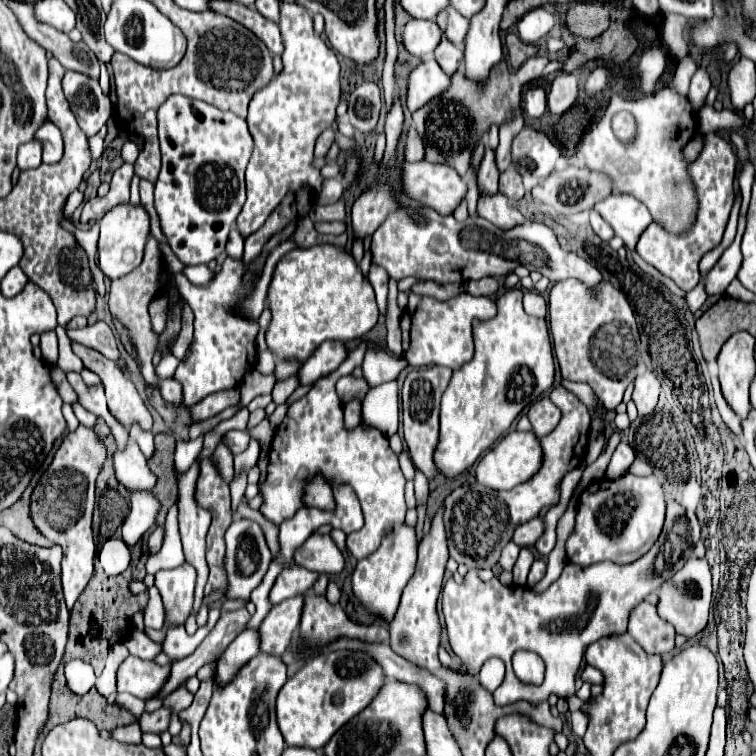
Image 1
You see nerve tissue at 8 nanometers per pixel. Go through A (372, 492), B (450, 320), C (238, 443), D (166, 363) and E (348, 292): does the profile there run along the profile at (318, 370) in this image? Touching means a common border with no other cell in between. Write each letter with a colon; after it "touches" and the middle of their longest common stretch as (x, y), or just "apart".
A: touches (334, 370)
B: apart
C: apart
D: apart
E: touches (322, 343)

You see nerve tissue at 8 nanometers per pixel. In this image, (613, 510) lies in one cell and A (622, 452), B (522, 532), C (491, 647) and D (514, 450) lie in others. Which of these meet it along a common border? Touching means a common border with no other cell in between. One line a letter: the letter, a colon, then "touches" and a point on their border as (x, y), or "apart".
A: touches (614, 478)
B: apart
C: touches (625, 563)
D: apart

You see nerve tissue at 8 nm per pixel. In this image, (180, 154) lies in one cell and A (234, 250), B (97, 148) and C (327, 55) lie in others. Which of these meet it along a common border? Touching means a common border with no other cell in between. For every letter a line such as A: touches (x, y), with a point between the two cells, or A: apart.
A: touches (228, 236)
B: apart
C: touches (245, 169)

